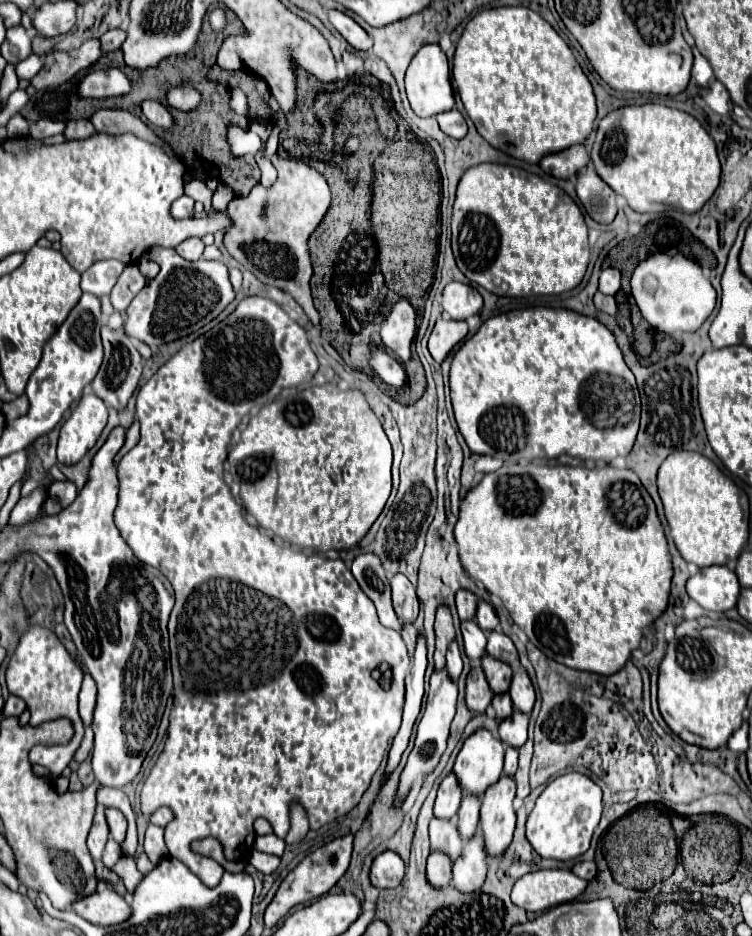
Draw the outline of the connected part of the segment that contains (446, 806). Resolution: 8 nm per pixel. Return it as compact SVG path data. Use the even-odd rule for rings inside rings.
M451 773L441 781L433 813L435 813L437 819L449 821L449 819L453 819L457 815L459 805L461 805L461 789L457 789L457 779Z

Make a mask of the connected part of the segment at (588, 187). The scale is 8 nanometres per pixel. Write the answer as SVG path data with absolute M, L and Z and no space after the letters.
M581 169L577 173L575 189L579 201L583 203L591 219L595 219L597 223L611 223L615 219L615 193L609 185L605 185L605 181L595 173L595 169Z

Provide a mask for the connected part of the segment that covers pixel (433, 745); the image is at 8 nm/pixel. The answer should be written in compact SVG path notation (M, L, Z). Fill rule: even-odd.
M435 671L431 675L431 687L429 687L429 697L427 697L427 707L425 707L425 715L419 723L419 731L415 737L415 747L411 749L409 757L407 757L407 765L399 777L399 789L397 789L397 797L395 801L401 803L403 799L409 797L411 789L415 787L417 781L425 781L433 769L437 767L441 755L447 749L447 737L449 737L449 727L451 721L455 717L455 703L457 703L457 683L449 681L449 675L445 671Z

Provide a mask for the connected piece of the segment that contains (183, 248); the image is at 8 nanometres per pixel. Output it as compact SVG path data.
M191 237L189 241L177 245L177 253L179 253L183 259L187 259L187 261L197 261L197 259L201 259L201 257L203 257L203 249L205 249L203 241L201 241L201 239L195 239L195 237Z

